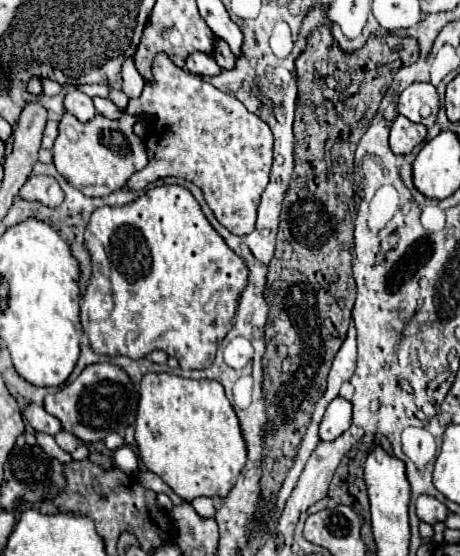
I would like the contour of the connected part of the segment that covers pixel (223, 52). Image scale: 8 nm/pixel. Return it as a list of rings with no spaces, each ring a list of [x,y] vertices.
[[[216,39],[216,41],[214,41],[214,53],[212,53],[212,57],[216,59],[216,63],[218,63],[222,69],[232,69],[232,67],[234,67],[234,61],[236,61],[236,57],[234,57],[234,53],[230,51],[228,43],[222,41],[222,39]]]

